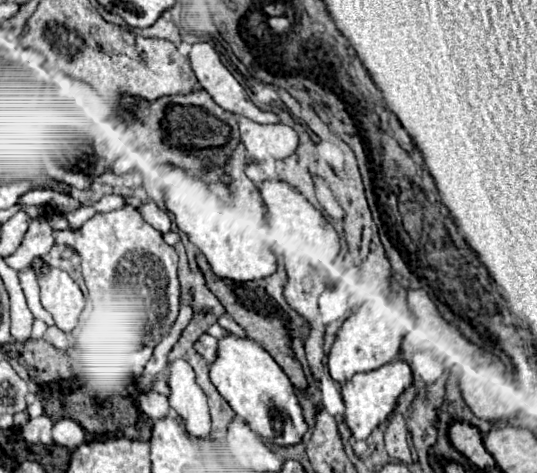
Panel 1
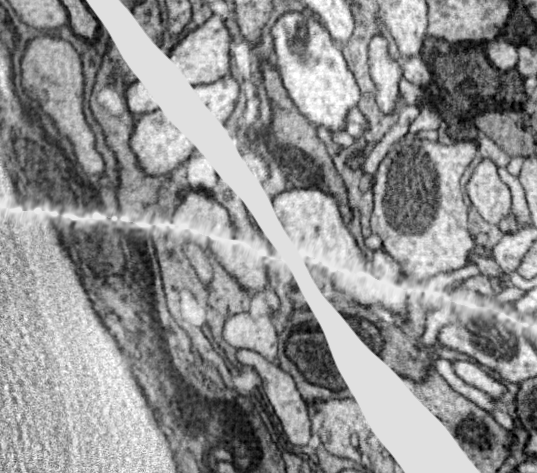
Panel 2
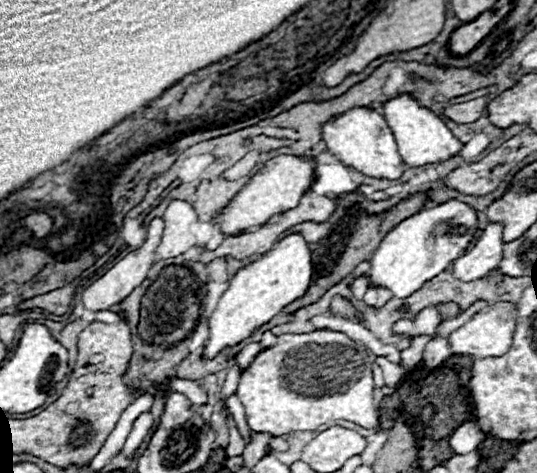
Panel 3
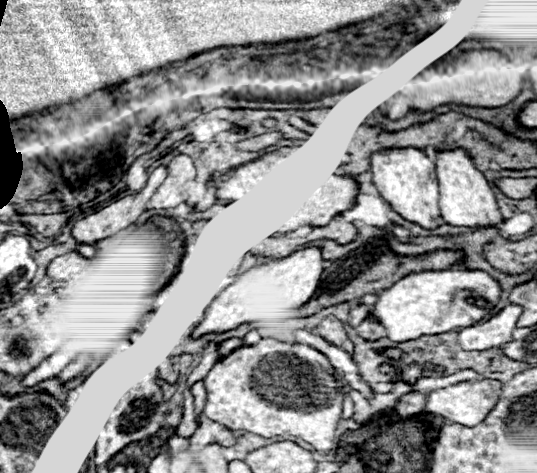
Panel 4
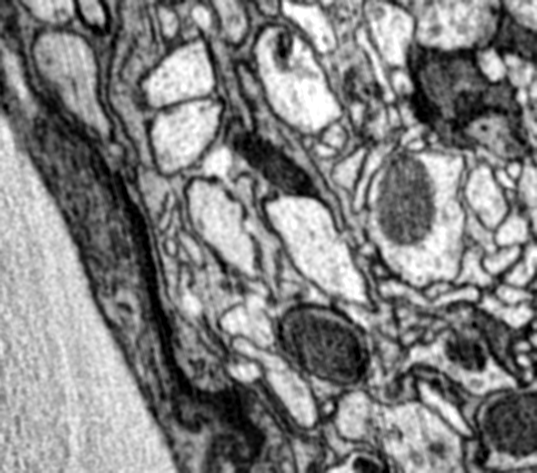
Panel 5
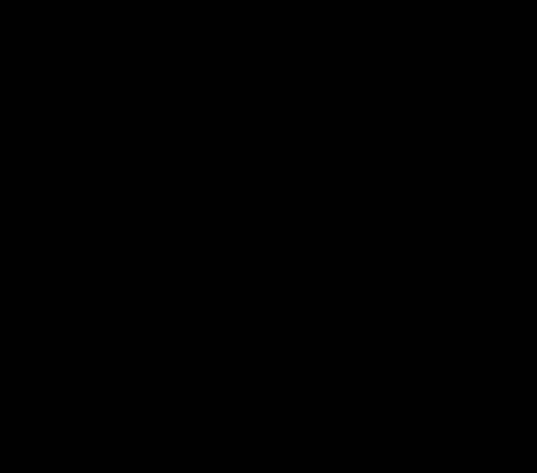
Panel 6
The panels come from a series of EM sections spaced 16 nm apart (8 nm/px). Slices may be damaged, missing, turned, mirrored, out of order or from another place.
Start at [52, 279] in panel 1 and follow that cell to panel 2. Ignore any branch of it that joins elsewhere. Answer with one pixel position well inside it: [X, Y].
[490, 198]

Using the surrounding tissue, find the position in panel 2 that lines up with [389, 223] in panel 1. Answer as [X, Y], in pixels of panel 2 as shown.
[136, 240]

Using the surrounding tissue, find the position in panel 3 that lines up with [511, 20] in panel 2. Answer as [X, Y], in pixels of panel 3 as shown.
[499, 443]

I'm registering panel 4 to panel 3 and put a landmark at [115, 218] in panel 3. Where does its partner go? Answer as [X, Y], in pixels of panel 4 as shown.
[126, 161]

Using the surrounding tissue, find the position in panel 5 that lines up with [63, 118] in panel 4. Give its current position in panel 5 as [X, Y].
[187, 450]

